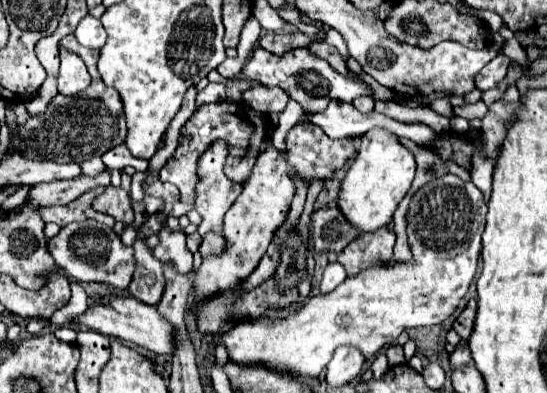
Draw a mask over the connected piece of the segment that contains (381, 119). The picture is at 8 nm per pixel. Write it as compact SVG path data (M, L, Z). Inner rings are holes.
M333 99L325 111L319 113L307 113L307 119L315 125L319 125L331 139L345 139L345 137L361 137L365 135L371 127L381 125L397 133L399 121L371 111L371 113L361 113L353 107L353 103L339 103Z

